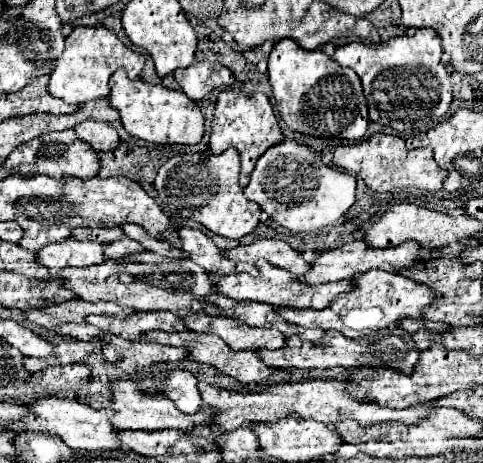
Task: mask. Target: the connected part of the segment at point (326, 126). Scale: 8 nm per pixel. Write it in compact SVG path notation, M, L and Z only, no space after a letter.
M294 40L274 44L268 58L268 78L276 108L290 130L314 138L360 140L368 128L368 108L358 74L338 66L322 50L304 50Z

